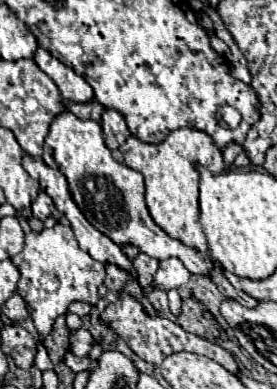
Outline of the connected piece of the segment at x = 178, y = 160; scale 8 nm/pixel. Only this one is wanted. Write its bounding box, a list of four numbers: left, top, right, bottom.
[120,128,224,254]

